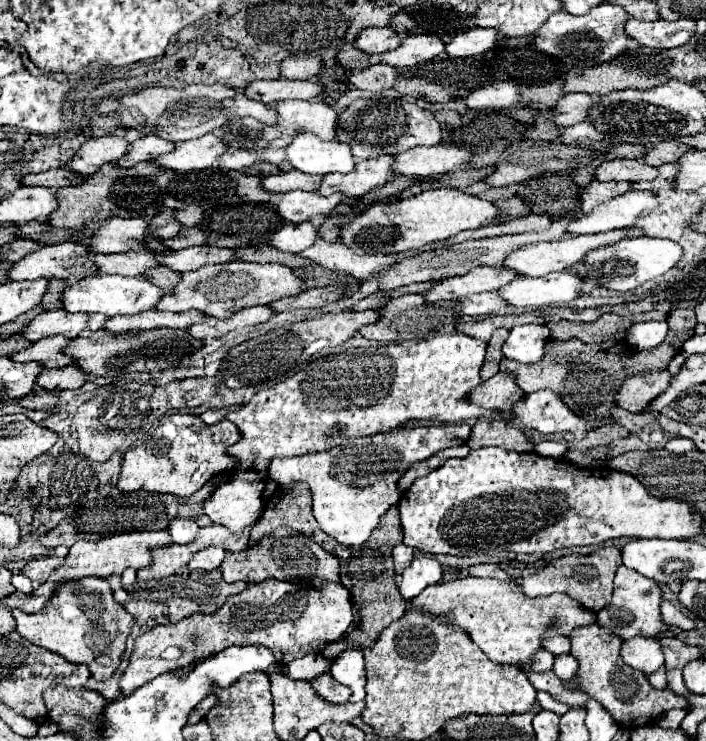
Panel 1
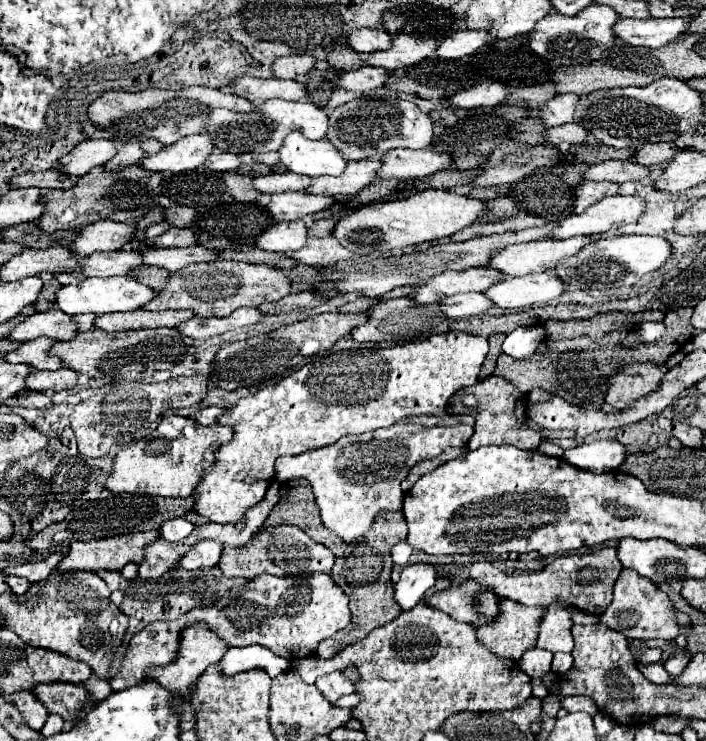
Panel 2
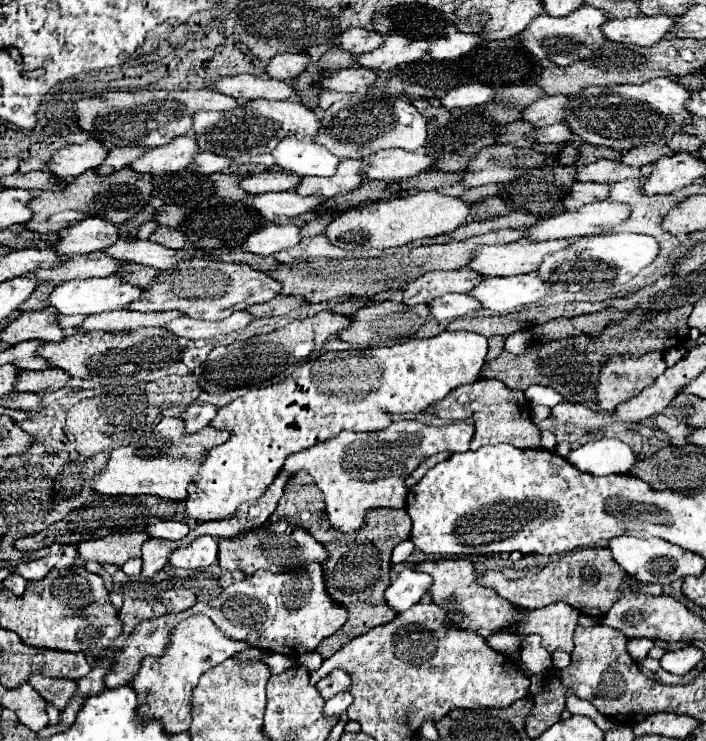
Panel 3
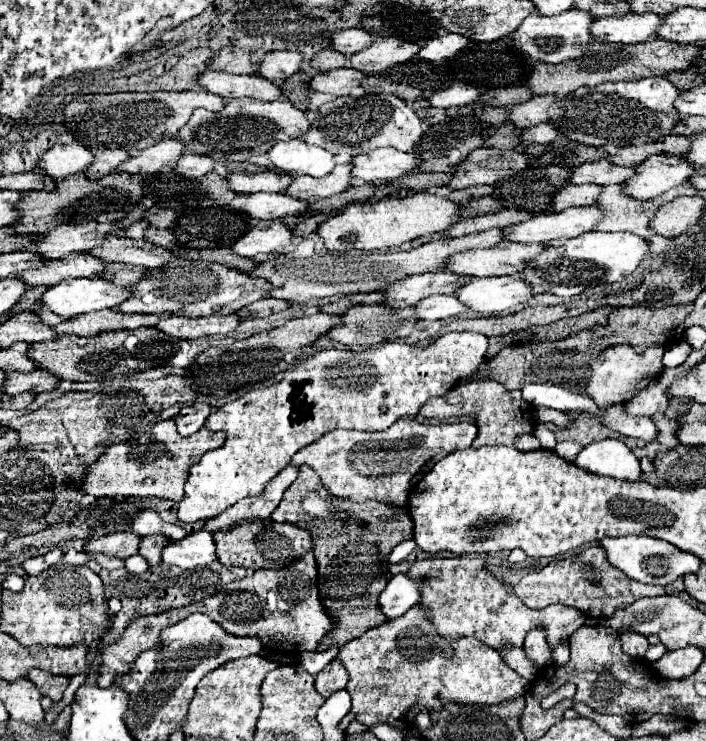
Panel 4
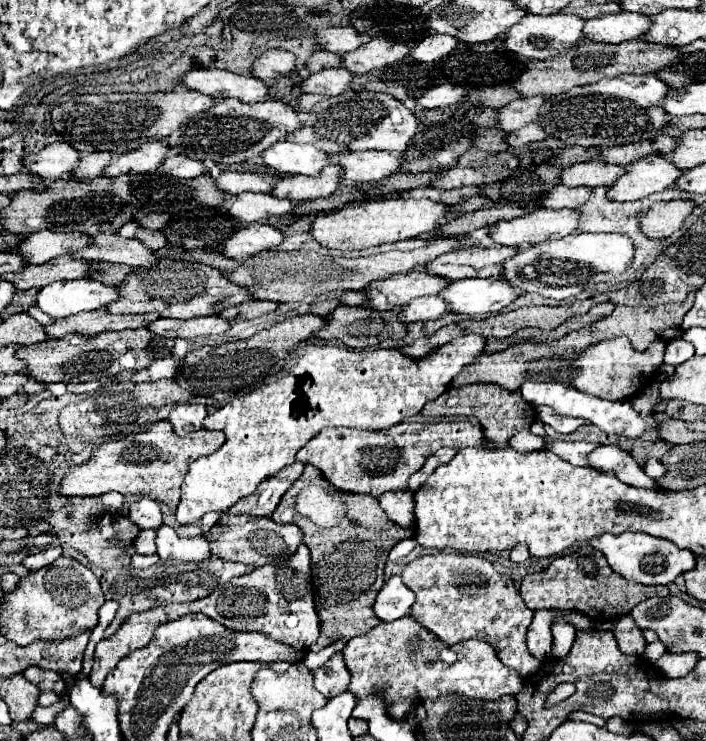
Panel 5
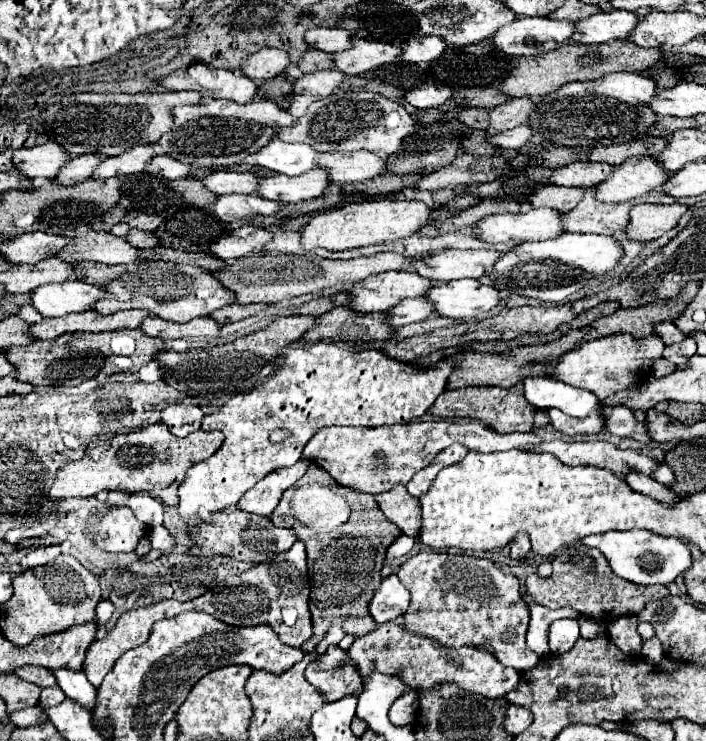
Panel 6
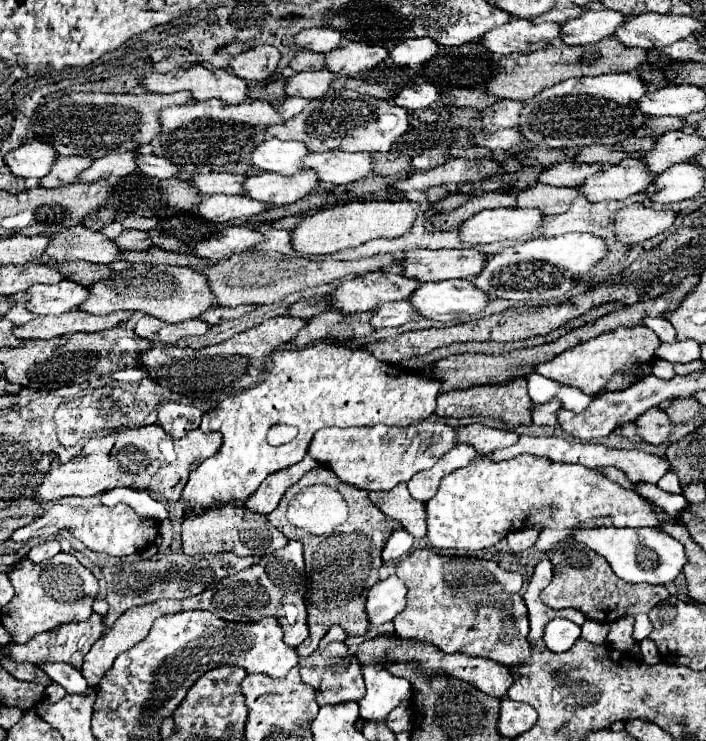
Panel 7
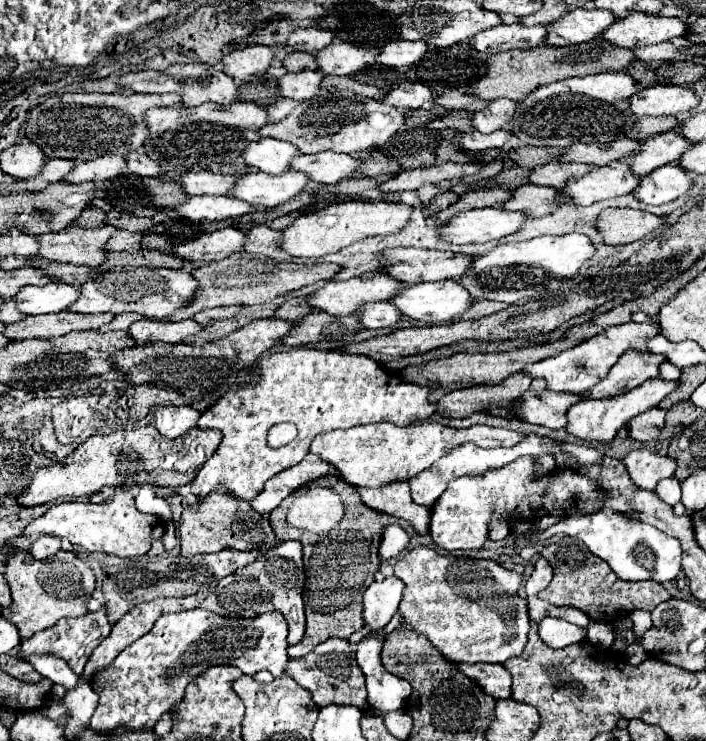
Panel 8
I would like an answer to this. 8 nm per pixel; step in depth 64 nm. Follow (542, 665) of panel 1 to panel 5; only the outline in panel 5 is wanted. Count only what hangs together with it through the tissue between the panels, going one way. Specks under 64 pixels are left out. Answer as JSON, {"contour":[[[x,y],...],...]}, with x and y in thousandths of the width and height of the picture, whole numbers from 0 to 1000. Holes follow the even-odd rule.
{"contour":[[[759,823],[756,826],[756,837],[748,848],[748,858],[745,858],[745,869],[748,877],[756,888],[762,888],[765,893],[779,891],[779,874],[782,874],[782,826],[776,823]]]}

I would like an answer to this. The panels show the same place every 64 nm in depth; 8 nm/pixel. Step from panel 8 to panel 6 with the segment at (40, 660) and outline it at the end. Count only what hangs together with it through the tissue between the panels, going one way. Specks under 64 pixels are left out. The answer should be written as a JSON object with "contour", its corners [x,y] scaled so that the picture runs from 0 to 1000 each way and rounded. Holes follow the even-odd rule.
{"contour":[[[85,901],[76,907],[82,926],[91,931],[91,937],[105,945],[108,950],[113,950],[116,955],[122,955],[127,964],[133,964],[136,955],[136,928],[125,920],[125,915],[119,912],[119,907],[102,907],[93,901]]]}

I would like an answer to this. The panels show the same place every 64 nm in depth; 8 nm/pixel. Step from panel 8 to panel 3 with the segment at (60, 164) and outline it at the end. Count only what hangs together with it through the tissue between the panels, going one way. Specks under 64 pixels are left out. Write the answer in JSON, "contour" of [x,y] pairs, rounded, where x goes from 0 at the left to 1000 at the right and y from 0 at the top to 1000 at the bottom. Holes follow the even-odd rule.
{"contour":[[[173,197],[173,200],[161,200],[156,202],[153,213],[142,221],[142,227],[136,227],[136,232],[142,238],[153,238],[181,221],[187,221],[187,216],[195,216],[198,211],[204,211],[204,205],[210,205],[212,200],[198,200],[198,197]]]}

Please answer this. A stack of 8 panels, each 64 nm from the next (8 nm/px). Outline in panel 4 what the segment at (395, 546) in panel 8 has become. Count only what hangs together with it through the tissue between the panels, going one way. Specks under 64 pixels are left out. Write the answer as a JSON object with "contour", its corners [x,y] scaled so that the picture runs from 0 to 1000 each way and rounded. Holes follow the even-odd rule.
{"contour":[[[586,729],[567,731],[567,734],[555,742],[555,748],[552,748],[552,761],[564,761],[564,758],[569,758],[586,740],[589,740],[589,731],[586,731]]]}

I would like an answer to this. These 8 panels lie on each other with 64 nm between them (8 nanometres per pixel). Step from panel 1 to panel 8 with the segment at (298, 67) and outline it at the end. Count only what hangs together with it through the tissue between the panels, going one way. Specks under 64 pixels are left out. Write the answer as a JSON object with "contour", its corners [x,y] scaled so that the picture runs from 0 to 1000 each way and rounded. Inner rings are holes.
{"contour":[[[351,62],[320,73],[314,78],[314,94],[337,111],[360,111],[377,100],[388,81],[388,70],[380,62]]]}

